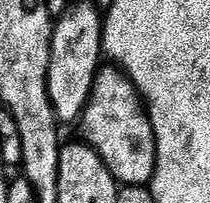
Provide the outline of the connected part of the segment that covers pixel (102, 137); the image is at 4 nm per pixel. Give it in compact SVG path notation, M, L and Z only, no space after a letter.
M118 67L110 68L100 68L95 74L95 83L81 116L82 140L95 149L97 155L101 155L105 167L109 167L116 182L150 186L157 155L151 116L147 114L139 90L131 82L131 78Z

